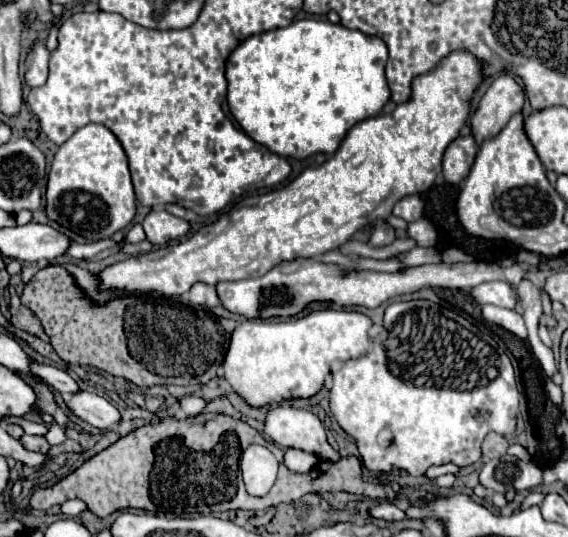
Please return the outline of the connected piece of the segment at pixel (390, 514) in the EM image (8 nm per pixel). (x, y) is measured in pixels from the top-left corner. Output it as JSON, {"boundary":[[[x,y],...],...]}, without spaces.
{"boundary":[[[381,502],[379,506],[375,506],[371,510],[371,514],[375,518],[385,518],[385,520],[405,520],[405,512],[401,508],[397,508],[393,502]]]}

